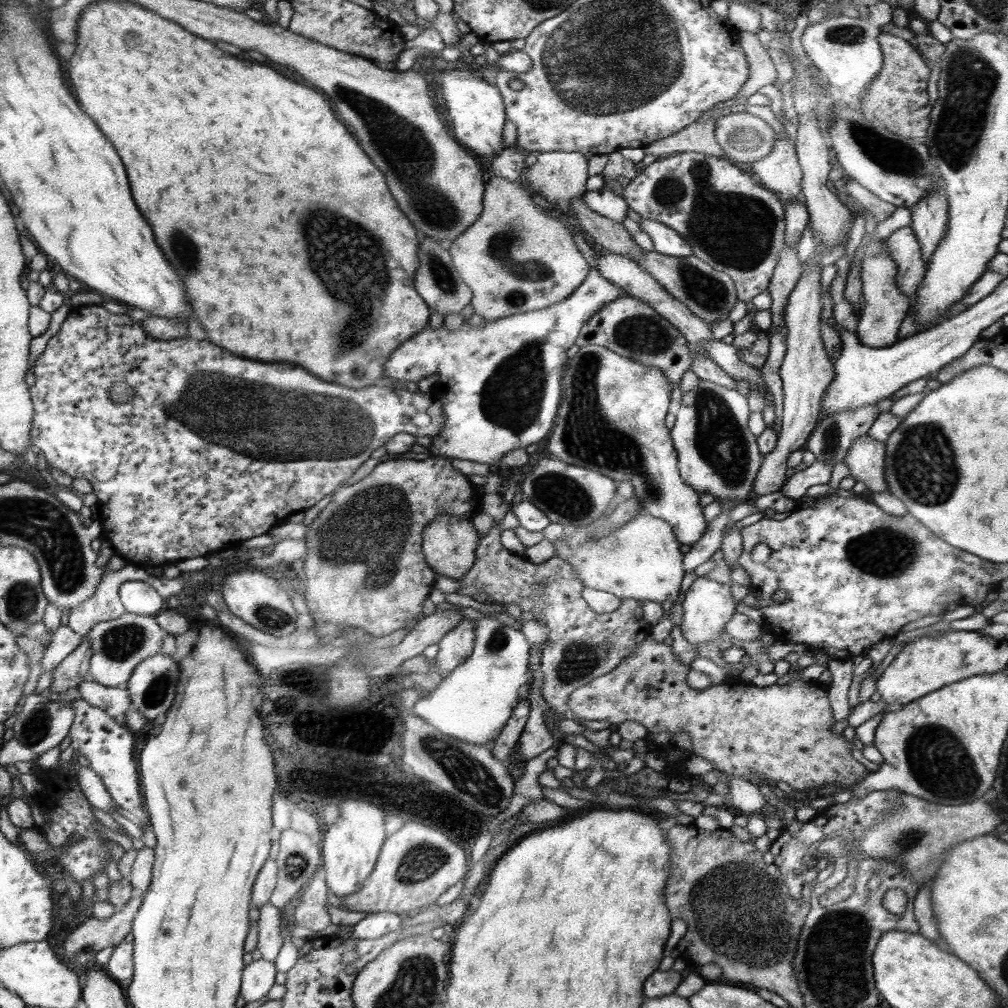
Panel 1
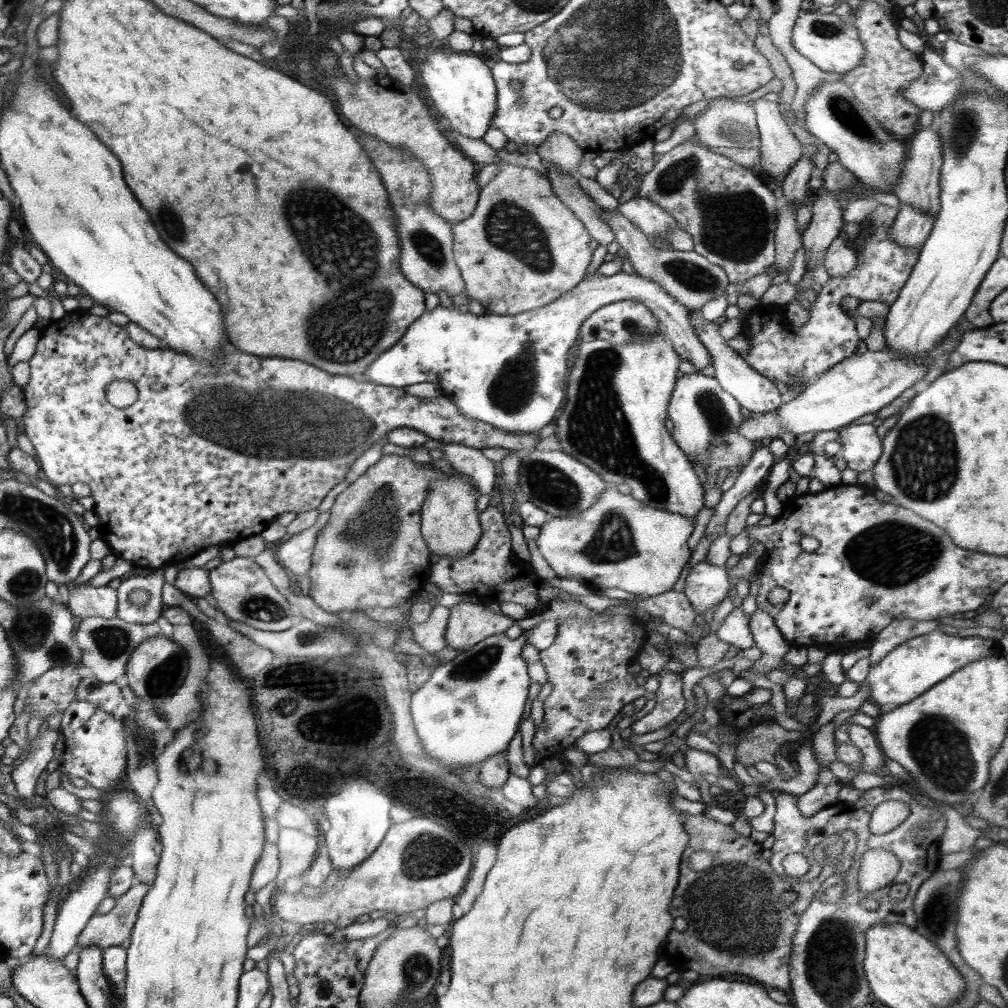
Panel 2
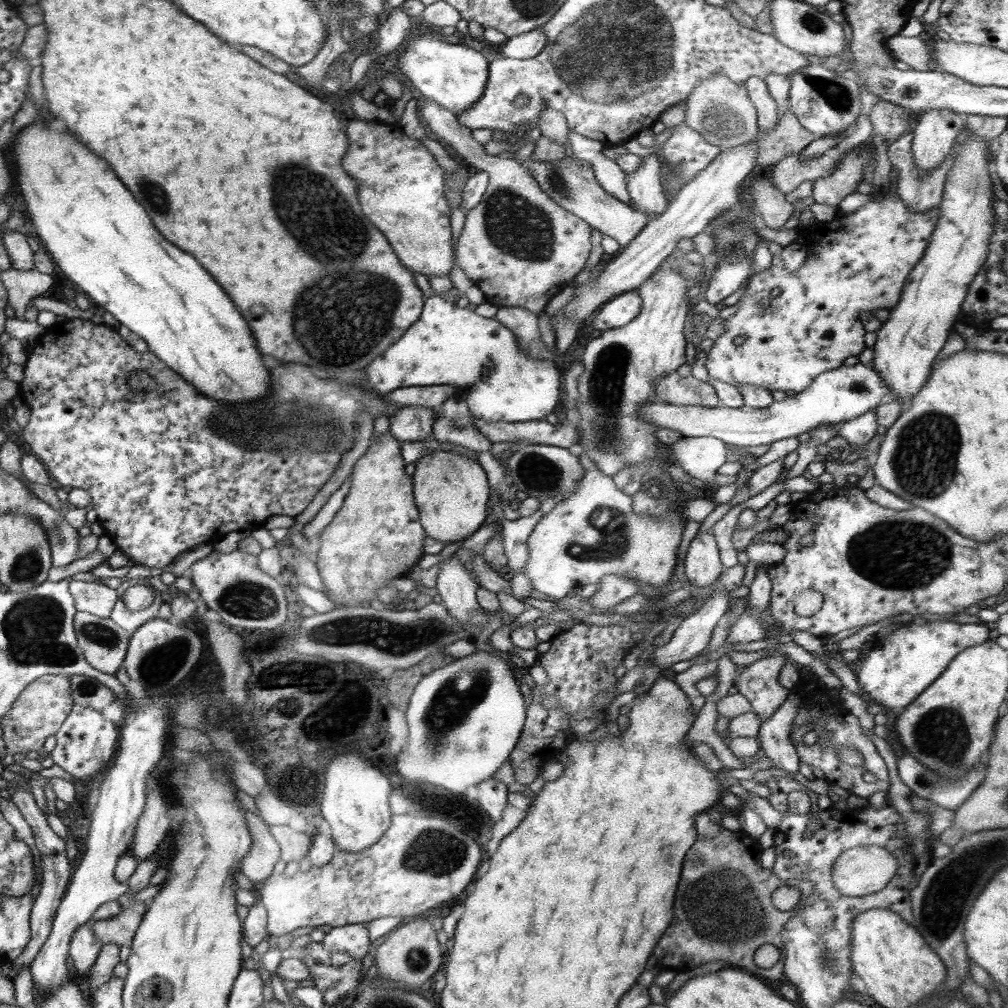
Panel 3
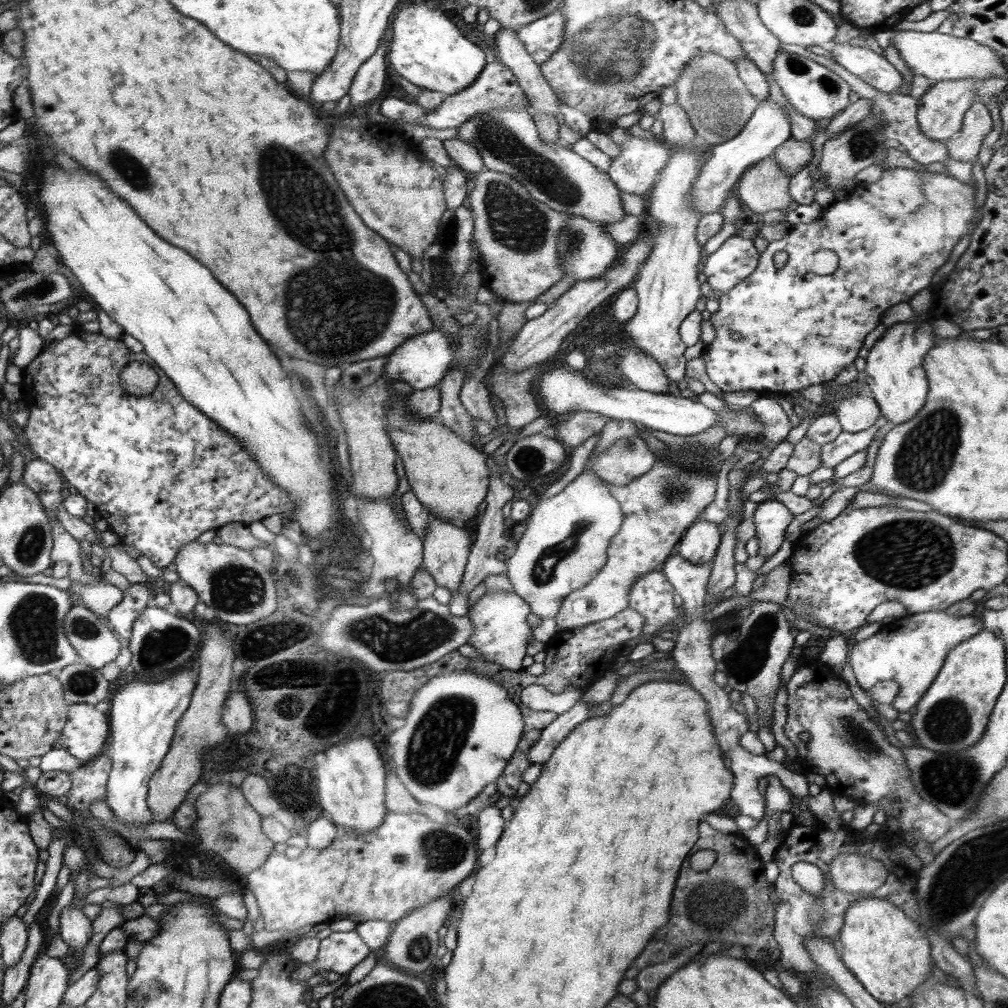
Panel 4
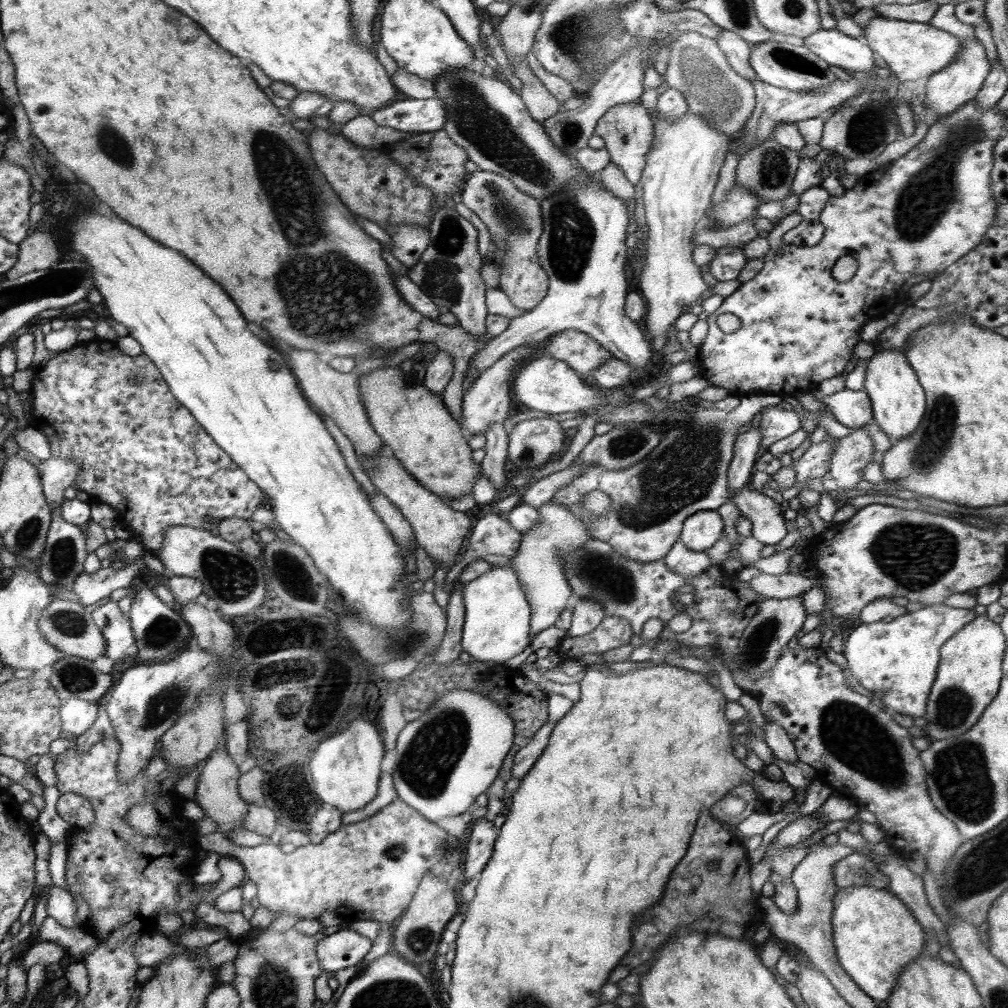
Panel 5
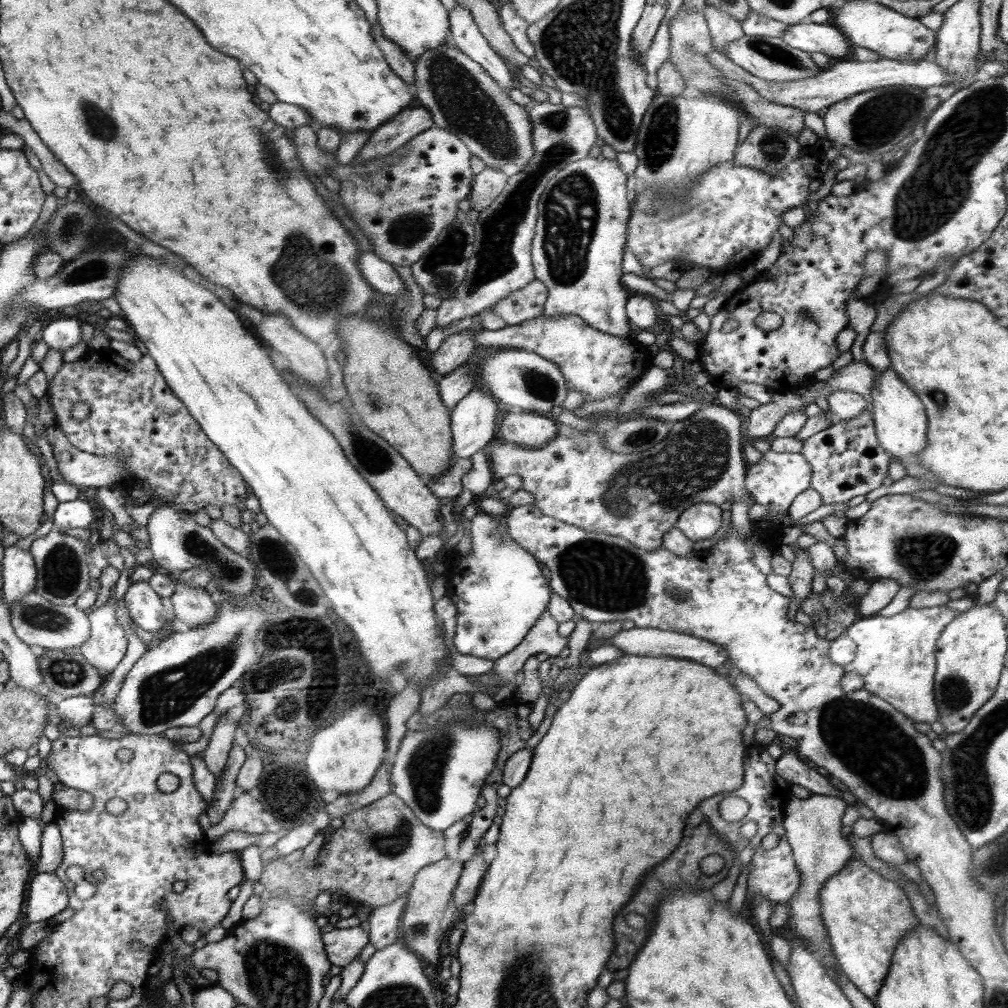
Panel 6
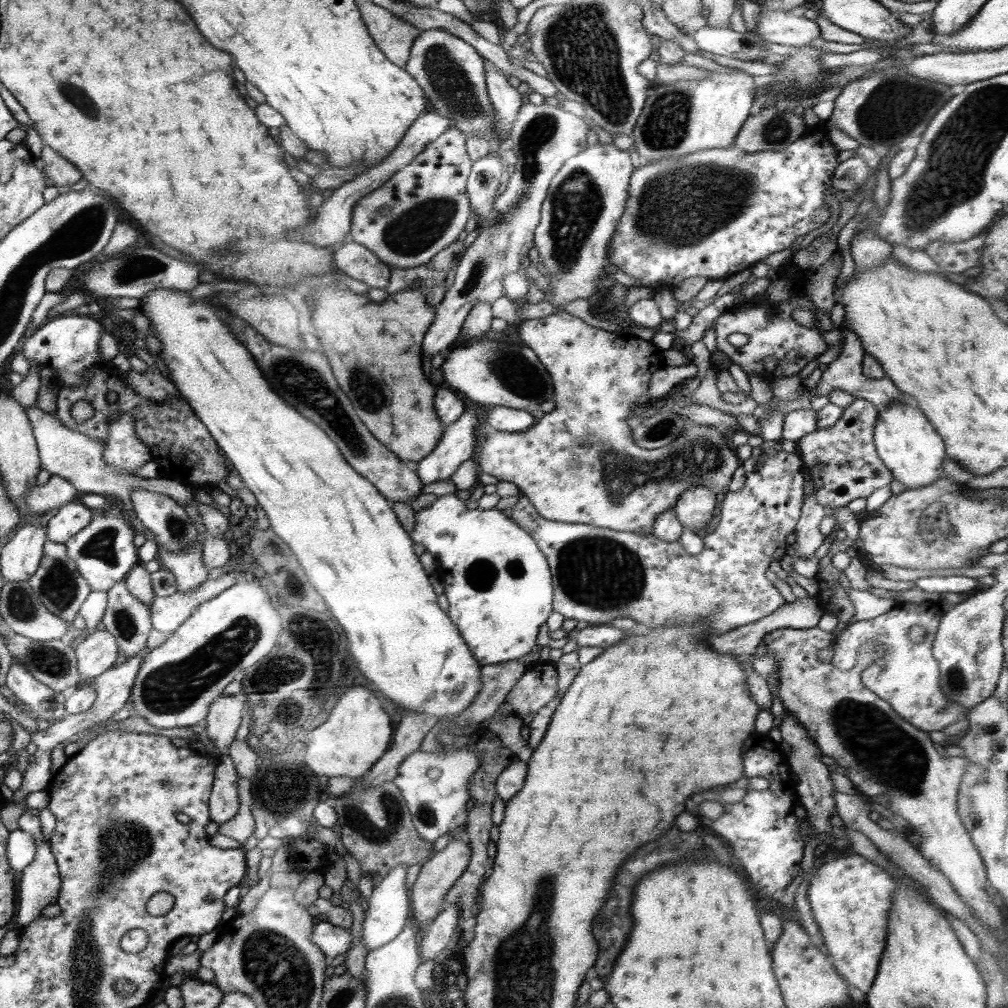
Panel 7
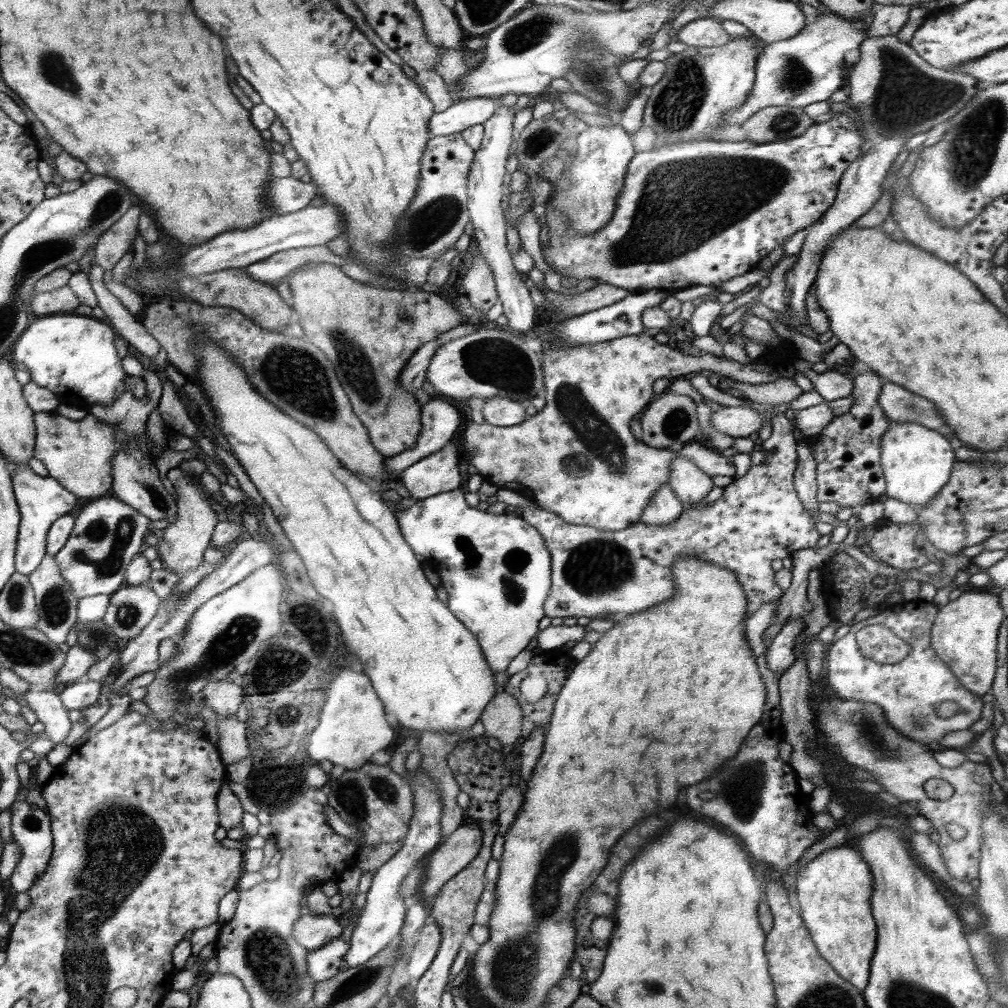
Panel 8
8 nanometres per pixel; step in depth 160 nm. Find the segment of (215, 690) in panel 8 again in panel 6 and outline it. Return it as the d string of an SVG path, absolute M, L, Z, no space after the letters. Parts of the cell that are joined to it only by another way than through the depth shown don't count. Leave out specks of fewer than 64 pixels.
M223 712L217 720L202 760L215 778L221 778L223 775L230 749L234 744L234 731L237 726L238 722L229 720L227 712Z

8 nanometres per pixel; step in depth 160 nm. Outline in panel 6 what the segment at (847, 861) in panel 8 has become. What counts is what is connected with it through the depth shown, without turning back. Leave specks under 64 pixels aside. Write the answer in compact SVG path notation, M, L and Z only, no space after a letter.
M855 851L846 866L830 877L819 892L820 916L835 962L864 996L875 1000L898 943L920 925L905 892L866 867Z

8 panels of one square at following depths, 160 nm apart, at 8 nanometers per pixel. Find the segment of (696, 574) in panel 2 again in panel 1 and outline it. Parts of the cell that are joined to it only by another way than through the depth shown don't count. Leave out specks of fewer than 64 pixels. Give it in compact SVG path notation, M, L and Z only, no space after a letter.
M698 576L690 585L690 588L682 594L683 623L681 631L684 638L698 650L705 642L717 644L717 638L725 632L725 626L730 622L732 615L736 612L736 603L731 593L731 586Z

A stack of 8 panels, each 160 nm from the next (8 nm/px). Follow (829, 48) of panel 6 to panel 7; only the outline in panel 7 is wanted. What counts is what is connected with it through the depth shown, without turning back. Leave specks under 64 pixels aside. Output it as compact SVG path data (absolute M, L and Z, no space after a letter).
M760 5L756 32L768 42L786 46L810 46L810 43L821 41L818 24L803 16L795 16L790 10L770 10Z

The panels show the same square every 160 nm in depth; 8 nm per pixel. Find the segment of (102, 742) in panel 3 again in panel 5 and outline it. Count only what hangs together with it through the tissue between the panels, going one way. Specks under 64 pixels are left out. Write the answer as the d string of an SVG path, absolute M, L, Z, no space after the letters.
M71 698L61 703L61 730L79 737L84 734L97 719L98 704L86 702L78 698Z

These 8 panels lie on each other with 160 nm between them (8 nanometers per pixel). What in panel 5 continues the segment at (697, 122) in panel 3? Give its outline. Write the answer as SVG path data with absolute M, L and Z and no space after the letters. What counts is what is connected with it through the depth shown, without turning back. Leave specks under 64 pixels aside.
M687 30L670 47L670 59L663 79L679 90L686 99L689 112L699 114L720 132L735 137L746 124L756 104L753 84L742 78L718 48L714 39L694 30Z

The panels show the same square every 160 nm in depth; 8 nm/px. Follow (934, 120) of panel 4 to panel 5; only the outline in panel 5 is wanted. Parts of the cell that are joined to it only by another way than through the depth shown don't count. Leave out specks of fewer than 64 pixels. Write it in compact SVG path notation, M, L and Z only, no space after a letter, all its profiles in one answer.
M960 38L960 42L962 42L960 45L962 49L958 51L953 63L932 74L926 83L923 106L932 108L936 112L937 119L956 112L969 100L973 100L989 73L990 61L987 60L985 47L978 38Z

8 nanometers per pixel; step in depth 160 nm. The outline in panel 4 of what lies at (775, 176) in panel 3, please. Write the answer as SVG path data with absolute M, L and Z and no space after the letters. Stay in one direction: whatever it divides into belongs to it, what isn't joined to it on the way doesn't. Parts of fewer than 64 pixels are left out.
M791 137L775 149L773 156L782 170L787 170L789 176L794 176L812 161L814 153L811 144L806 140L798 141Z

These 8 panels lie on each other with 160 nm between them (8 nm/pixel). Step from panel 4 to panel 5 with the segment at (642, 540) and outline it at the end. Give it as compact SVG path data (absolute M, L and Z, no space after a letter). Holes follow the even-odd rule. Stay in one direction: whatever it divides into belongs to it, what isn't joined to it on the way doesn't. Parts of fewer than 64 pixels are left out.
M751 392L740 397L740 404L732 412L724 412L717 408L704 408L692 414L691 421L676 424L672 430L666 432L662 444L656 446L642 461L626 469L612 471L600 465L588 465L583 473L579 474L572 482L556 491L550 501L554 501L571 513L578 515L580 520L588 526L590 536L596 540L607 542L616 552L630 560L638 562L652 562L663 560L672 545L679 539L686 518L699 510L717 510L724 503L734 503L741 516L752 523L752 536L757 538L762 546L777 544L787 535L784 518L784 507L778 504L764 491L756 491L744 485L740 490L731 490L727 483L727 472L733 458L733 449L740 426L752 423L754 416L764 407L778 407L786 398L780 395L764 392ZM592 491L602 491L611 498L611 503L606 514L593 516L583 507L583 498ZM572 595L572 621L567 634L581 637L583 634L592 632L606 616L604 607L598 602L590 599L580 599Z

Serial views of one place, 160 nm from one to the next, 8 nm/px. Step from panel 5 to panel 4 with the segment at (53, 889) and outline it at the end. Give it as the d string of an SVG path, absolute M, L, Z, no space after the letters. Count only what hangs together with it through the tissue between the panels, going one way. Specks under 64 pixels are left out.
M74 904L66 906L60 912L59 921L62 940L68 947L76 949L75 955L82 954L81 950L84 950L92 937L92 921Z

